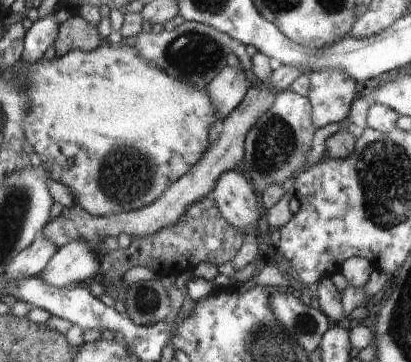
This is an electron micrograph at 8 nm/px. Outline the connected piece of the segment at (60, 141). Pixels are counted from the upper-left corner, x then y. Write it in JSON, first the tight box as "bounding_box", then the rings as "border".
{"bounding_box":[25,43,222,217],"border":[[[107,43],[90,52],[74,50],[71,53],[64,54],[63,57],[56,57],[55,60],[40,61],[28,73],[25,72],[25,75],[28,78],[28,95],[31,96],[31,110],[25,121],[25,128],[28,142],[34,147],[34,153],[38,154],[42,161],[39,169],[46,178],[70,188],[74,203],[90,215],[102,217],[113,213],[139,210],[148,204],[152,204],[156,198],[160,198],[160,194],[164,194],[164,190],[167,190],[168,186],[187,174],[188,170],[191,170],[192,166],[200,161],[204,150],[208,148],[210,126],[219,127],[222,122],[218,120],[218,116],[214,112],[214,106],[212,106],[212,102],[206,94],[206,89],[198,90],[190,84],[174,80],[172,76],[168,76],[166,72],[162,72],[160,68],[150,64],[148,60],[144,60],[134,46]]]}

